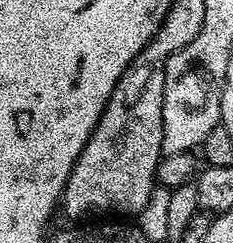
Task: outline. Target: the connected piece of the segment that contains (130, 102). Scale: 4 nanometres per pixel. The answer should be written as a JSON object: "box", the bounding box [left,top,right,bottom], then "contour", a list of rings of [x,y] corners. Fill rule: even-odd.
{"box":[60,18,191,218],"contour":[[[170,18],[162,24],[156,34],[151,38],[151,42],[147,46],[143,46],[143,50],[134,60],[127,66],[127,70],[123,70],[123,74],[119,78],[119,82],[115,86],[115,90],[111,90],[111,98],[107,102],[107,106],[103,110],[103,114],[99,118],[99,122],[95,126],[95,130],[91,134],[91,138],[87,142],[87,146],[83,146],[83,154],[79,154],[79,158],[75,162],[75,166],[71,170],[71,174],[65,183],[65,189],[61,192],[60,211],[66,212],[69,216],[101,216],[97,218],[133,218],[138,212],[143,210],[143,206],[147,206],[147,198],[151,198],[154,187],[157,184],[157,168],[161,165],[163,153],[163,90],[165,89],[165,63],[171,54],[175,54],[188,41],[191,35],[191,24],[185,20],[181,20],[176,24],[176,19]]]}

